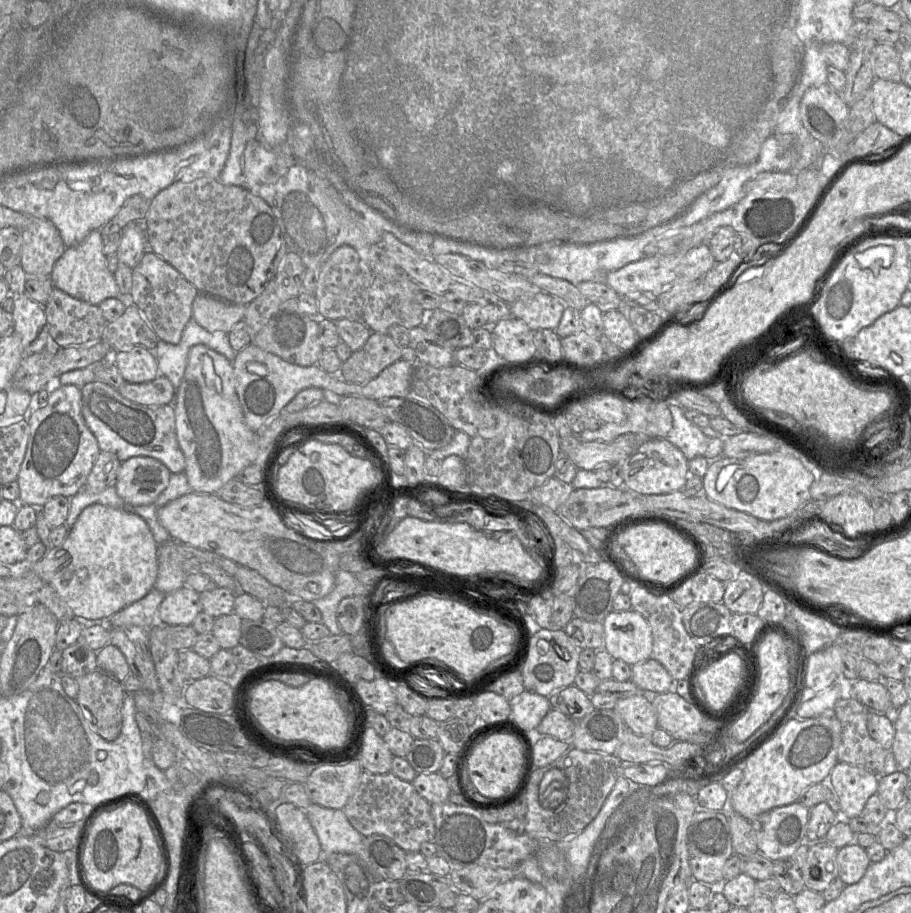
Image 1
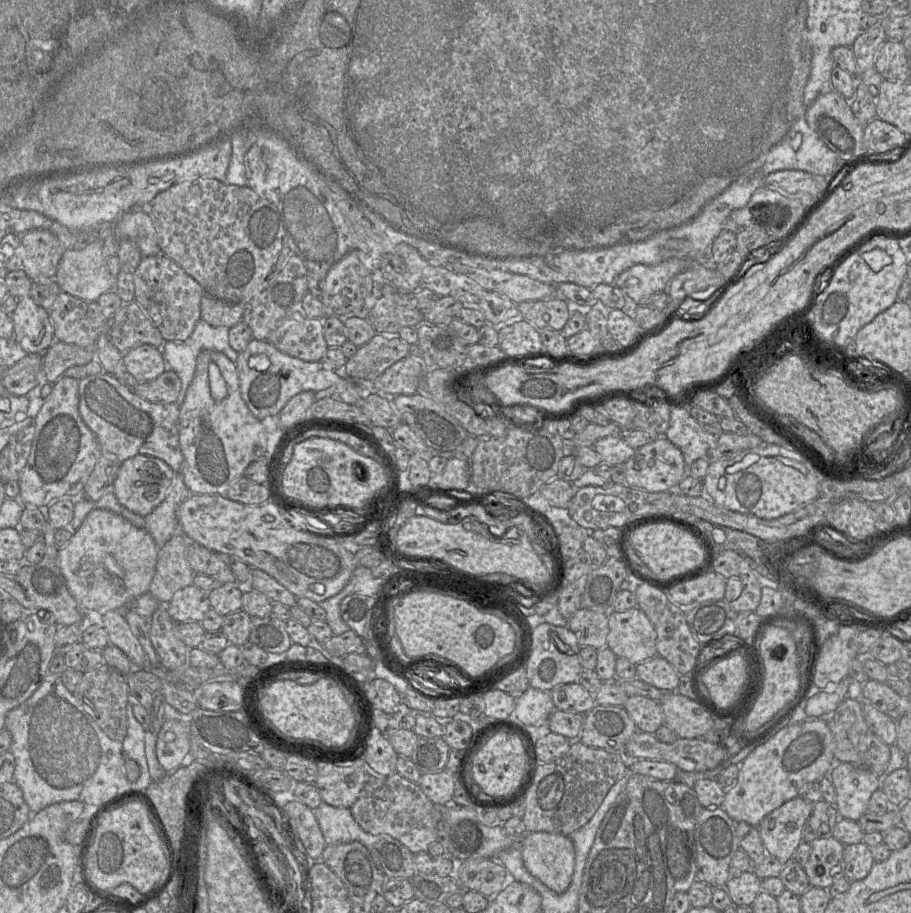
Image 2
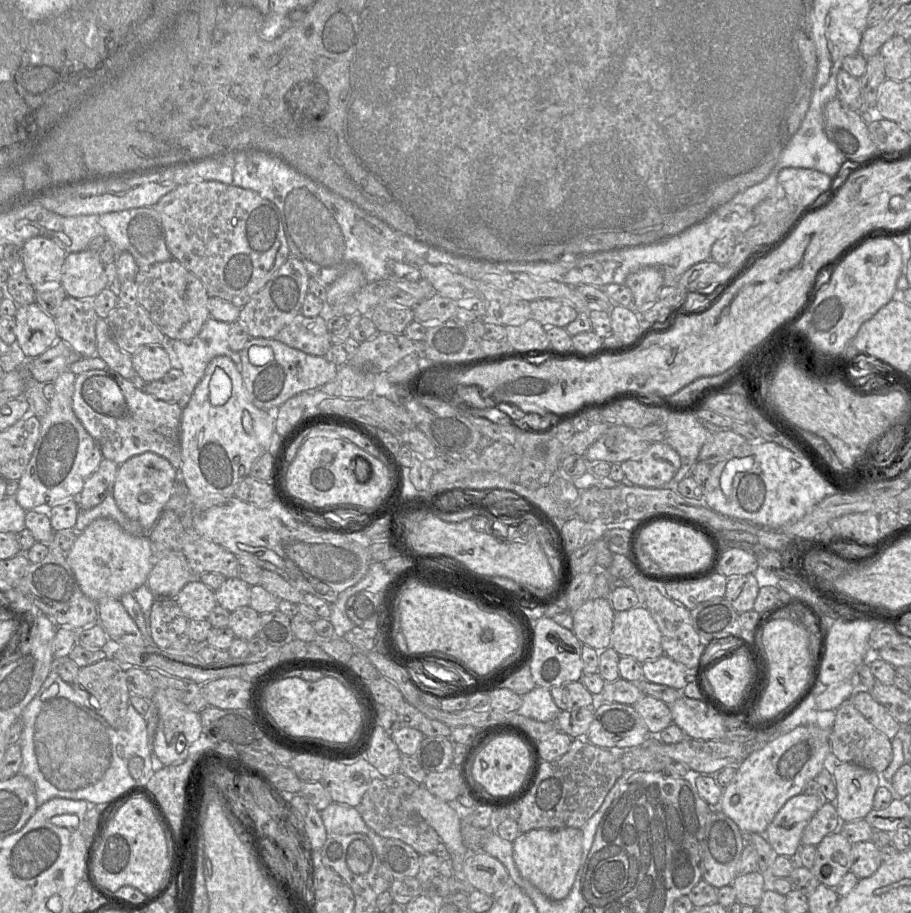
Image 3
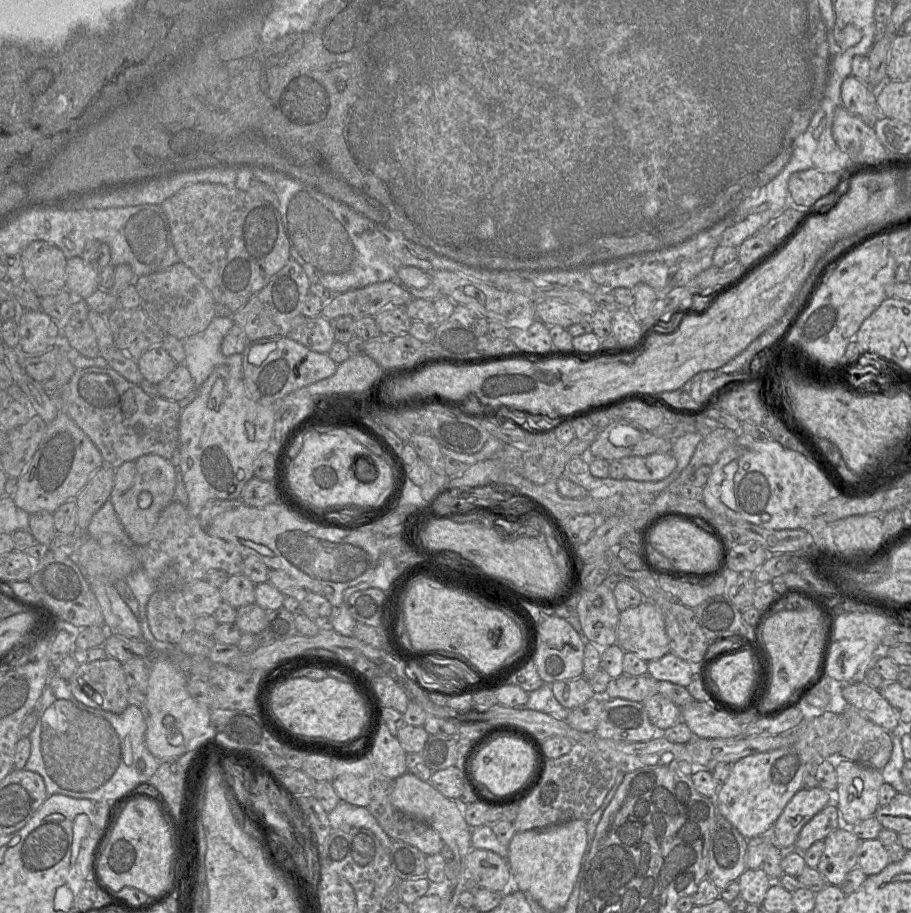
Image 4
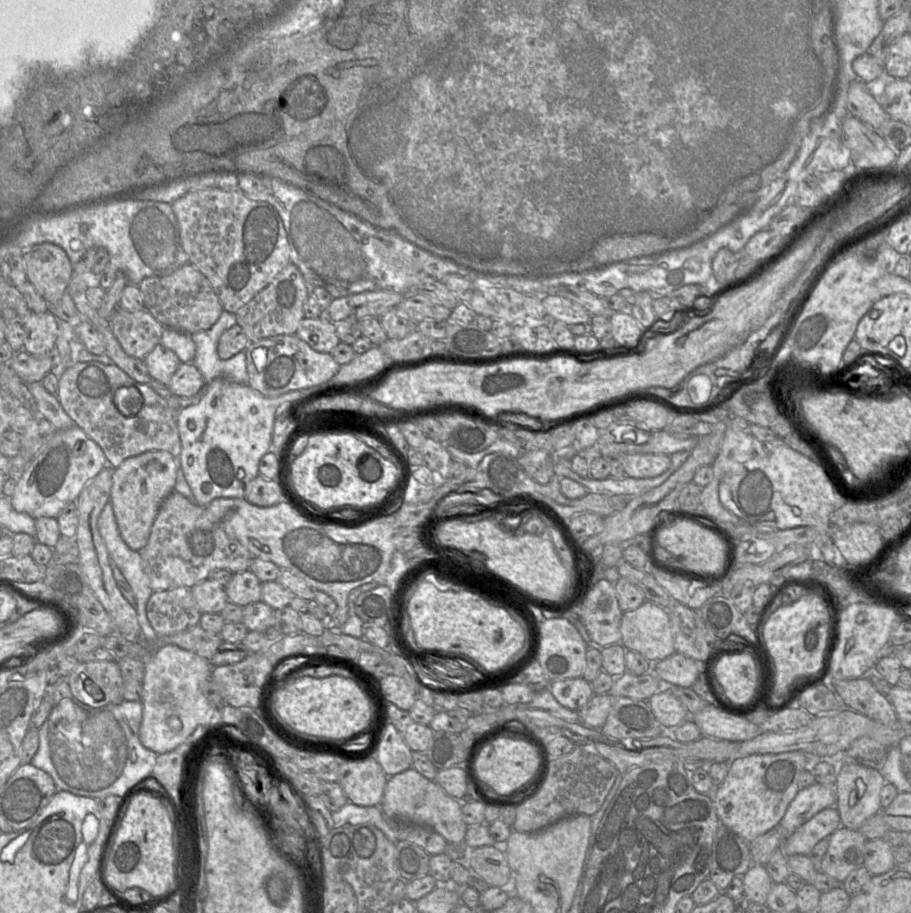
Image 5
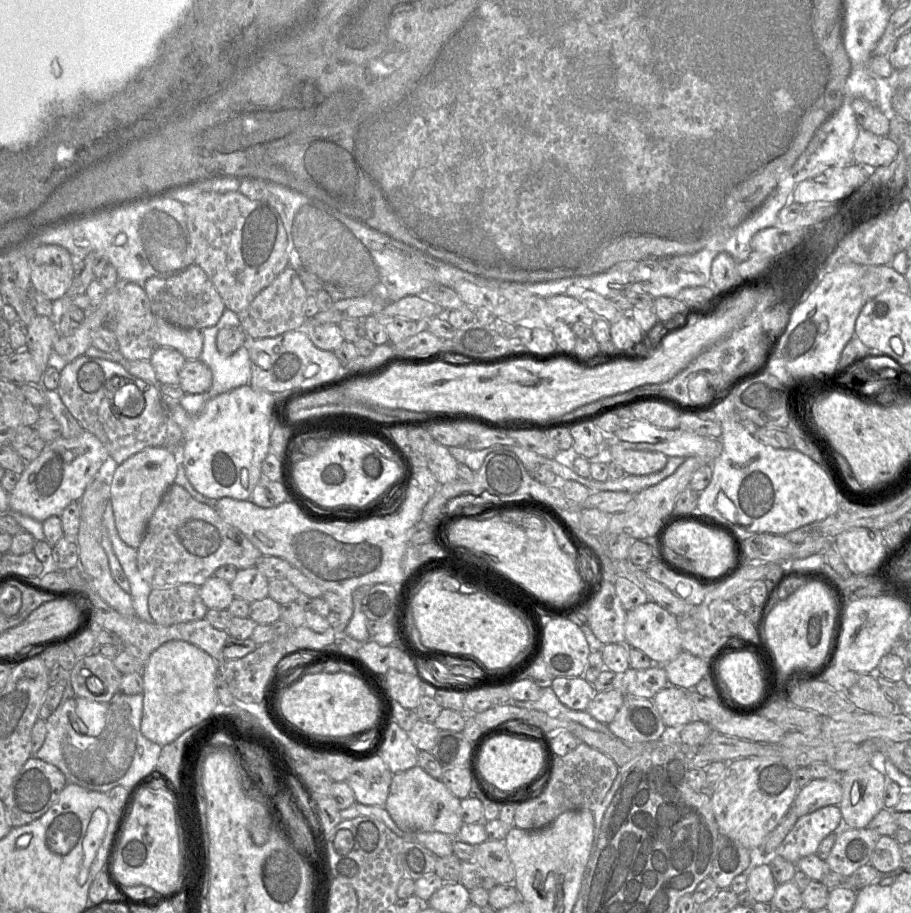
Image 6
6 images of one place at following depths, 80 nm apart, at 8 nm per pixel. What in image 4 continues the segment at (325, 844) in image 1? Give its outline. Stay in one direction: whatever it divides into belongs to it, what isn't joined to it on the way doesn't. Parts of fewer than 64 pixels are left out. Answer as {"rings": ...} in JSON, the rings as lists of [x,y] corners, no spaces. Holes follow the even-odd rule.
{"rings":[[[341,801],[336,808],[328,813],[328,819],[332,829],[363,827],[371,830],[389,853],[393,839],[382,829],[367,807]]]}

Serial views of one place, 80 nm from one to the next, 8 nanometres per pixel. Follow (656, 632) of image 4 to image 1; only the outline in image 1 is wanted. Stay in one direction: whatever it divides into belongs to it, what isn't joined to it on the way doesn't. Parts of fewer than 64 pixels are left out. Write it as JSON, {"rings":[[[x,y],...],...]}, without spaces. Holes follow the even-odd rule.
{"rings":[[[612,610],[602,621],[604,649],[613,659],[633,665],[652,657],[653,639],[648,621],[637,611]]]}

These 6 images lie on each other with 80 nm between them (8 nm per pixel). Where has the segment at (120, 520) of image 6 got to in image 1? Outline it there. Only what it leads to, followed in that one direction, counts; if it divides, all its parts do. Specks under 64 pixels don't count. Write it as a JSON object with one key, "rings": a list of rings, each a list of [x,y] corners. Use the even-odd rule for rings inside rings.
{"rings":[[[135,456],[121,462],[114,486],[120,498],[132,506],[153,503],[167,487],[171,472],[159,460]]]}

